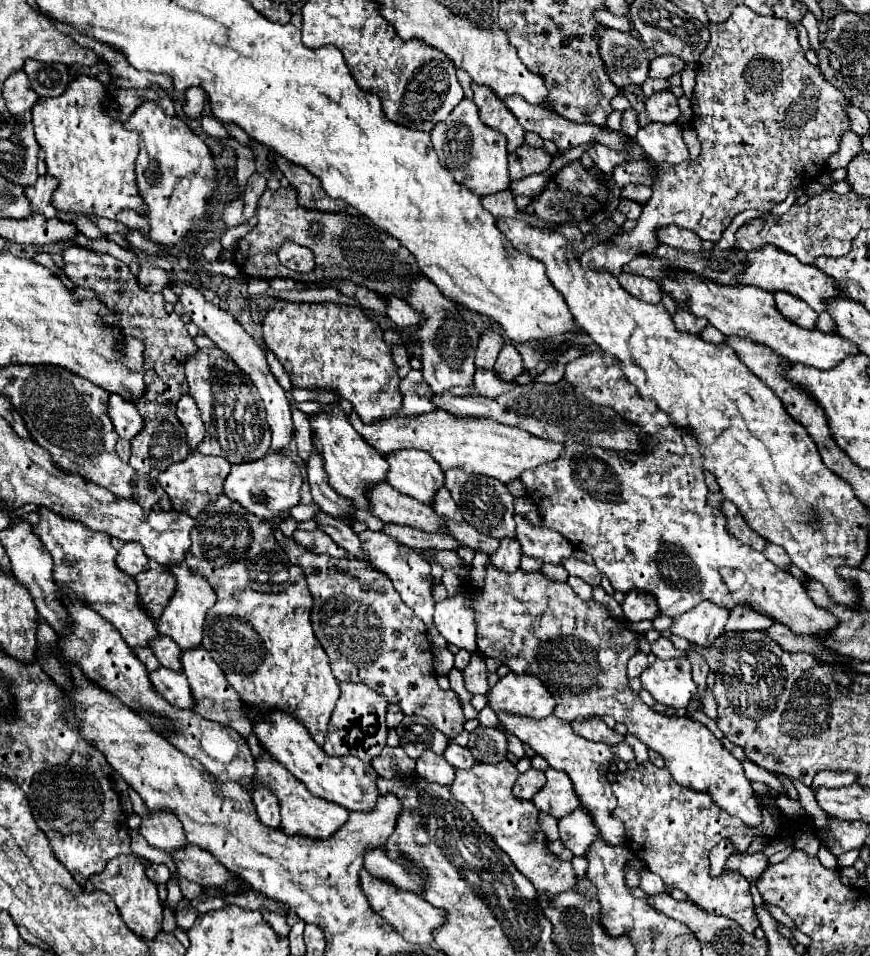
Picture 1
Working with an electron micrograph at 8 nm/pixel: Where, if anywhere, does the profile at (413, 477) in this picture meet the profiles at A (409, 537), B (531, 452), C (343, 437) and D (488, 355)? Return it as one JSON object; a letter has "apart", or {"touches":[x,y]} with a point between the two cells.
{"A":"apart","B":{"touches":[424,453]},"C":{"touches":[388,467]},"D":"apart"}

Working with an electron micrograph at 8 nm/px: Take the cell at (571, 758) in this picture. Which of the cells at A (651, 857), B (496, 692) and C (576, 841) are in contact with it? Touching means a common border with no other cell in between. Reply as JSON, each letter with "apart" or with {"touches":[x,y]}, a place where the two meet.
{"A":{"touches":[615,815]},"B":{"touches":[524,715]},"C":{"touches":[591,818]}}

